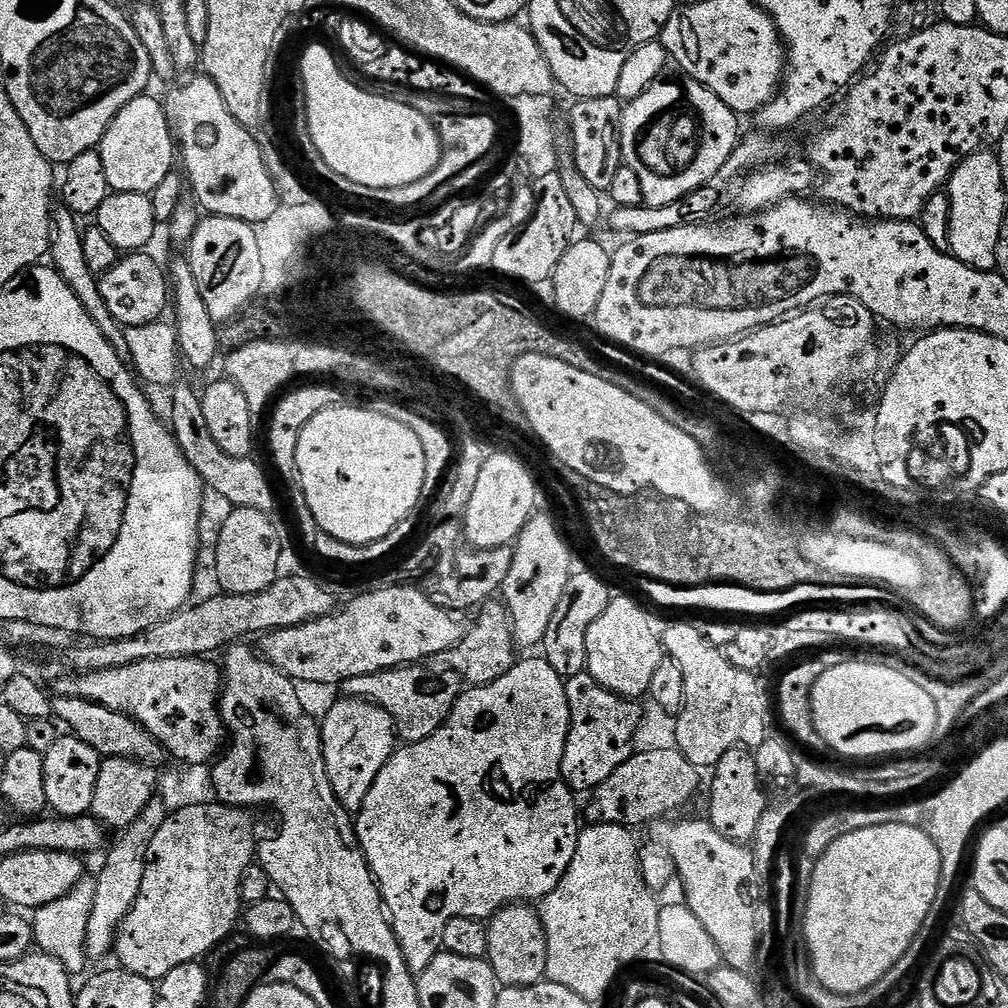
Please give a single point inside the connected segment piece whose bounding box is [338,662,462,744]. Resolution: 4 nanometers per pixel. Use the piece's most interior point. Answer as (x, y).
(418, 698)

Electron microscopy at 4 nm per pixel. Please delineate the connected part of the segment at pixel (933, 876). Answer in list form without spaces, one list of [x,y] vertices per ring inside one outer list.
[[[886,824],[878,826],[866,826],[862,830],[854,830],[850,834],[846,834],[842,838],[838,838],[830,846],[830,850],[826,850],[826,854],[822,854],[822,858],[816,862],[814,866],[814,874],[810,880],[810,888],[808,892],[808,901],[804,907],[805,916],[802,919],[802,933],[805,941],[808,943],[809,958],[812,964],[812,974],[816,981],[822,987],[828,988],[831,992],[835,992],[838,996],[849,996],[850,994],[858,994],[862,990],[866,990],[870,986],[874,986],[874,982],[878,982],[895,964],[902,958],[902,954],[906,954],[906,950],[914,942],[914,938],[920,935],[920,932],[929,923],[928,915],[931,914],[932,908],[937,907],[936,895],[938,894],[938,886],[940,885],[940,855],[938,854],[938,846],[934,846],[934,842],[922,830],[918,830],[909,824]]]

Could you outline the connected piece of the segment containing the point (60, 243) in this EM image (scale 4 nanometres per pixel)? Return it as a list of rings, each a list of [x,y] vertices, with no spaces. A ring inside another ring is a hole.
[[[56,206],[52,209],[52,234],[50,237],[50,264],[56,272],[74,290],[78,302],[90,314],[90,318],[102,330],[102,334],[114,346],[114,350],[122,357],[125,362],[130,361],[130,346],[126,346],[126,334],[122,325],[115,320],[107,309],[106,302],[103,301],[102,294],[99,292],[100,281],[98,276],[91,272],[86,264],[86,250],[84,249],[84,233],[80,228],[76,229],[78,217],[65,206]]]

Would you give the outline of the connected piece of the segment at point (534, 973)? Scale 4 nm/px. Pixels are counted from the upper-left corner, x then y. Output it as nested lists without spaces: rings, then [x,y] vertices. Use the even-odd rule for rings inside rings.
[[[527,903],[508,904],[487,921],[488,925],[488,964],[494,970],[497,981],[506,988],[521,988],[541,983],[546,970],[546,930],[540,921],[539,911]]]

